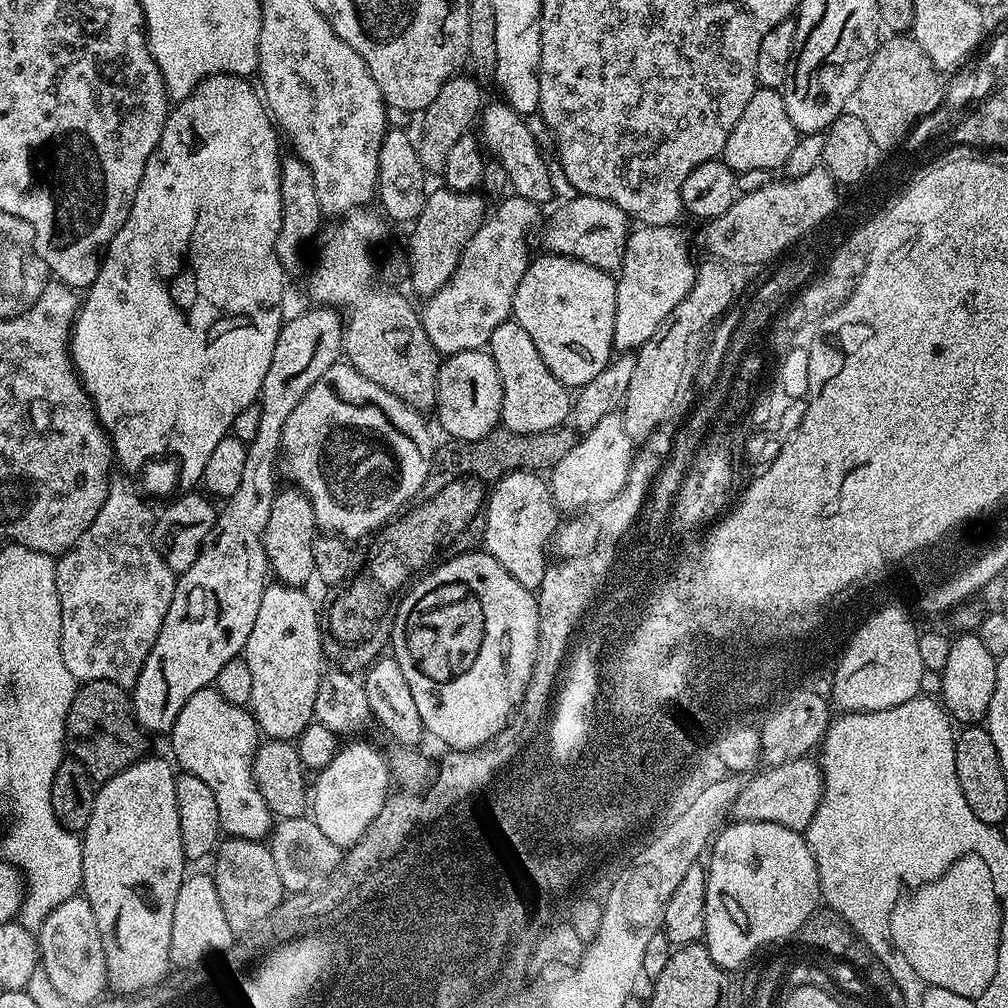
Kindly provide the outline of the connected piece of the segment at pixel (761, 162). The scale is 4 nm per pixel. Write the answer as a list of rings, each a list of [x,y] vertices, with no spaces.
[[[757,87],[750,102],[746,102],[746,110],[742,111],[742,116],[738,118],[738,122],[726,139],[722,159],[737,174],[746,170],[771,173],[772,168],[783,169],[786,158],[790,158],[797,139],[798,133],[794,122],[790,122],[790,114],[786,114],[783,91]]]

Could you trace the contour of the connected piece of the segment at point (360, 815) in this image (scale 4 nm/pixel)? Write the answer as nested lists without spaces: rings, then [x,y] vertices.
[[[362,738],[353,739],[353,744],[337,747],[334,758],[324,768],[310,788],[310,816],[318,829],[335,842],[341,850],[355,846],[365,834],[370,822],[389,803],[388,784],[390,775],[385,753],[380,753]]]

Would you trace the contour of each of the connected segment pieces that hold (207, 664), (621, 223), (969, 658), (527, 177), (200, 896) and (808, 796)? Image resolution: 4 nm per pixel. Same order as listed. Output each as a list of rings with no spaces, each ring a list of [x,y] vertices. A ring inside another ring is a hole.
[[[312,306],[309,312],[300,312],[293,320],[285,319],[283,323],[281,323],[278,342],[274,342],[274,354],[270,358],[270,370],[266,370],[266,379],[263,380],[262,390],[260,391],[258,401],[260,406],[260,413],[258,414],[258,434],[254,434],[254,438],[247,445],[246,462],[242,466],[242,479],[238,481],[238,490],[234,490],[234,494],[223,501],[224,509],[221,507],[219,511],[217,511],[214,526],[210,530],[208,537],[204,540],[204,544],[200,547],[198,558],[194,558],[194,562],[185,572],[179,573],[176,581],[176,589],[174,590],[174,598],[170,598],[170,610],[166,610],[166,618],[162,618],[162,630],[158,630],[158,638],[154,642],[154,646],[150,650],[150,654],[146,658],[142,670],[138,674],[136,685],[130,689],[132,713],[136,716],[137,724],[144,729],[145,733],[171,733],[174,722],[178,718],[178,710],[182,710],[182,706],[186,706],[186,702],[190,702],[190,698],[194,694],[198,694],[198,690],[213,687],[218,678],[218,670],[222,670],[222,666],[226,666],[226,662],[237,659],[237,657],[243,653],[244,647],[246,646],[246,638],[250,638],[250,630],[254,630],[254,618],[258,618],[258,606],[262,606],[262,594],[270,580],[270,565],[266,558],[266,550],[264,549],[264,531],[266,530],[266,522],[270,518],[270,506],[274,506],[274,498],[278,491],[276,476],[278,477],[278,459],[280,457],[282,426],[286,426],[286,418],[290,418],[294,406],[298,406],[298,402],[302,402],[302,398],[306,398],[310,386],[314,386],[314,382],[318,382],[318,378],[322,378],[322,374],[326,374],[326,370],[330,370],[330,366],[334,366],[338,363],[342,356],[343,346],[344,321],[341,313],[337,311],[337,309]]]
[[[579,194],[559,206],[561,208],[549,220],[547,217],[542,228],[544,244],[548,247],[545,249],[558,256],[573,256],[590,266],[598,266],[604,272],[615,273],[624,257],[624,247],[630,235],[629,216],[618,210],[614,202]]]
[[[975,634],[957,636],[960,637],[952,640],[950,654],[946,657],[946,666],[938,674],[941,696],[939,699],[949,717],[957,725],[976,726],[987,717],[990,698],[994,698],[997,657],[986,651],[986,646],[982,646],[982,642]]]
[[[488,102],[483,105],[478,117],[478,136],[483,147],[500,163],[502,170],[506,170],[511,191],[530,202],[544,206],[547,205],[547,200],[553,199],[554,196],[548,173],[549,161],[544,160],[543,154],[540,153],[536,136],[528,129],[528,123],[529,121],[518,115],[509,104]]]
[[[206,872],[187,875],[174,902],[173,929],[170,934],[171,965],[190,970],[192,962],[200,960],[202,954],[226,946],[232,933],[211,875]]]
[[[812,758],[782,762],[765,767],[764,772],[749,775],[743,781],[741,793],[730,809],[736,820],[774,822],[803,833],[820,805],[824,793],[824,778],[819,763]]]

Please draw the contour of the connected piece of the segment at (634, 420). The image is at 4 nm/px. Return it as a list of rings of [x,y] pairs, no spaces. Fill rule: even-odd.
[[[705,262],[704,265],[701,263],[697,267],[690,294],[686,294],[686,298],[682,298],[682,302],[678,302],[678,306],[674,306],[674,310],[670,310],[666,322],[662,322],[662,326],[658,326],[658,330],[654,330],[654,334],[650,334],[650,338],[646,338],[646,342],[636,352],[634,374],[630,378],[630,390],[626,390],[626,398],[622,405],[626,434],[630,434],[633,442],[649,440],[652,432],[664,420],[673,415],[676,399],[691,364],[692,345],[699,343],[699,334],[704,327],[707,327],[708,320],[715,316],[717,312],[720,312],[724,304],[727,304],[728,293],[728,280],[727,276],[724,276],[724,272],[714,267],[712,262]]]

